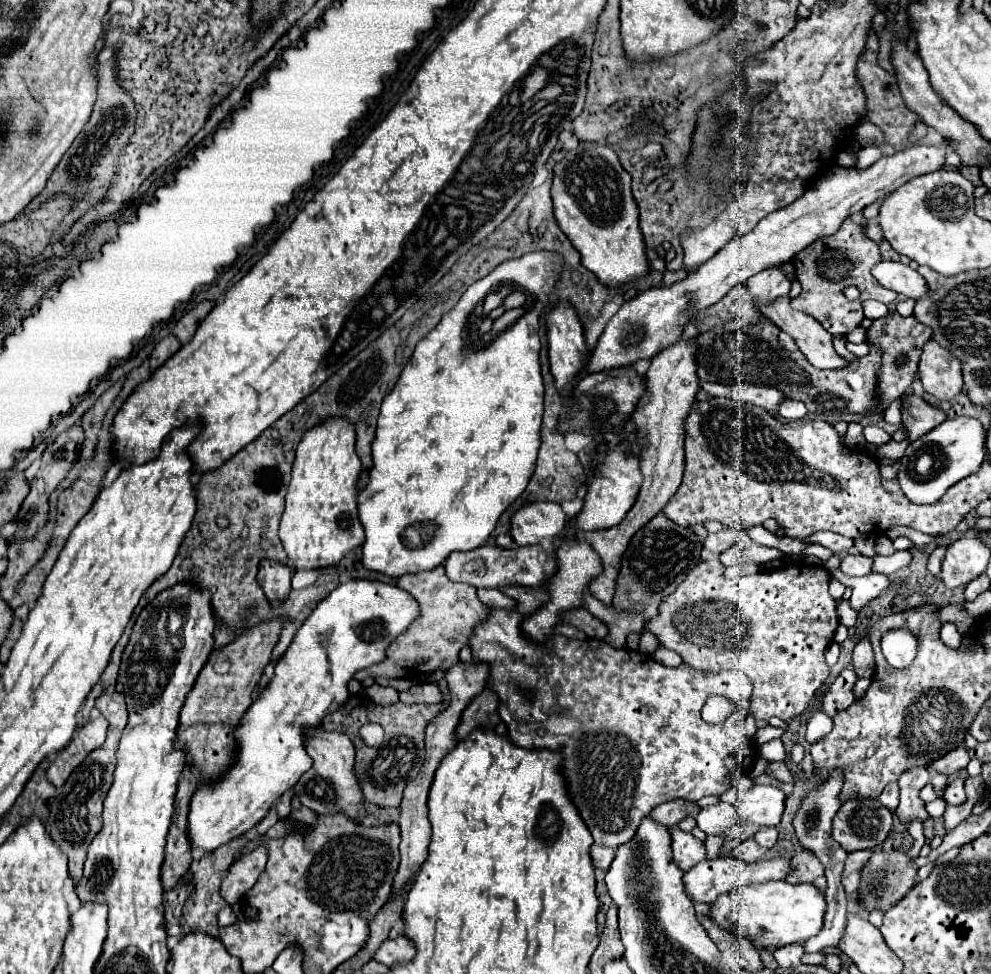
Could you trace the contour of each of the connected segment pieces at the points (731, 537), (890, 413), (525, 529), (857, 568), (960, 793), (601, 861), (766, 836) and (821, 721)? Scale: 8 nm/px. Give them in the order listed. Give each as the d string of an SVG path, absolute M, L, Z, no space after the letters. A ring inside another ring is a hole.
M723 528L723 530L715 532L715 534L709 534L709 536L705 538L703 546L705 546L707 550L715 552L715 554L721 554L721 552L725 552L727 548L731 548L735 542L739 542L739 540L743 540L743 538L747 538L745 528Z
M901 399L893 401L884 411L883 416L887 423L900 425L901 424Z
M553 502L523 506L511 518L511 538L517 546L535 546L541 538L551 538L565 528L565 512Z
M847 554L841 560L839 570L845 576L865 576L867 572L871 572L871 566L873 566L873 558L863 556L863 554Z
M957 778L957 780L953 780L947 788L945 788L945 802L947 804L953 804L953 806L957 806L957 804L963 804L965 802L965 780L963 778Z
M593 844L591 846L591 858L593 858L593 866L595 868L601 868L601 870L607 872L609 866L611 866L611 862L613 862L613 858L615 858L615 852L613 850L607 850L603 846Z
M761 828L753 838L757 844L761 844L765 848L773 848L777 842L777 828Z
M819 710L819 712L809 720L805 738L807 738L809 744L815 744L815 742L817 742L819 738L823 738L829 730L831 730L831 718Z

